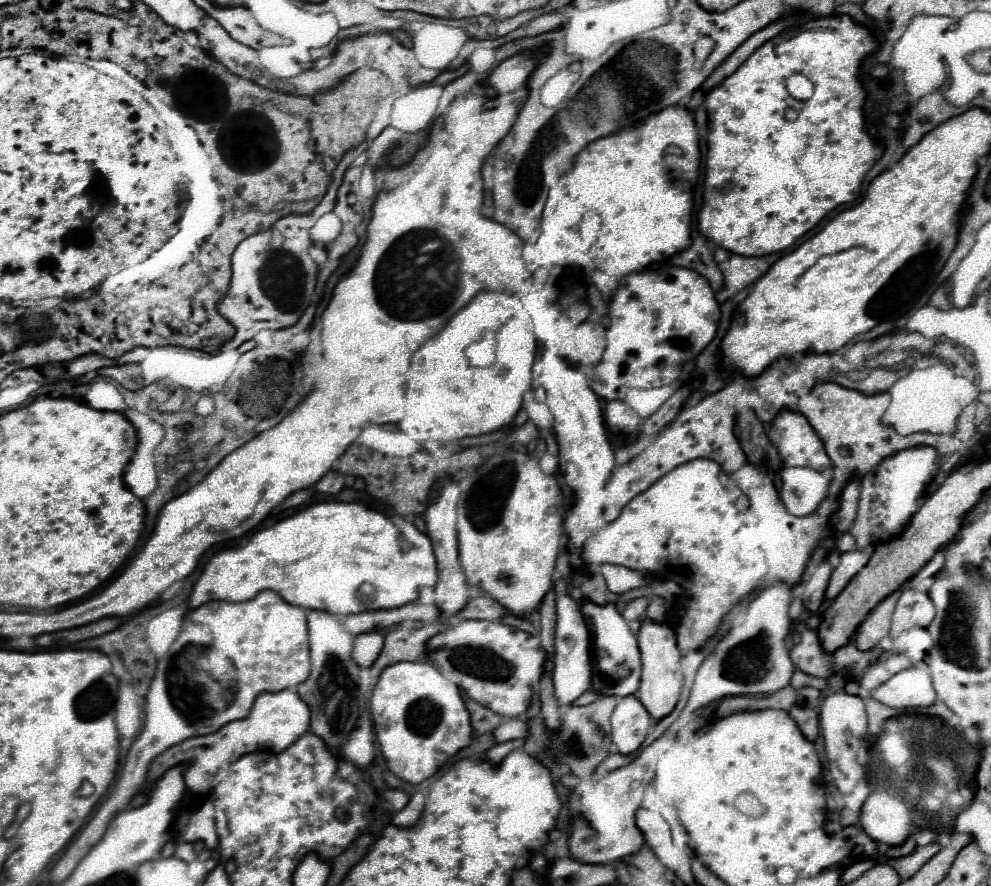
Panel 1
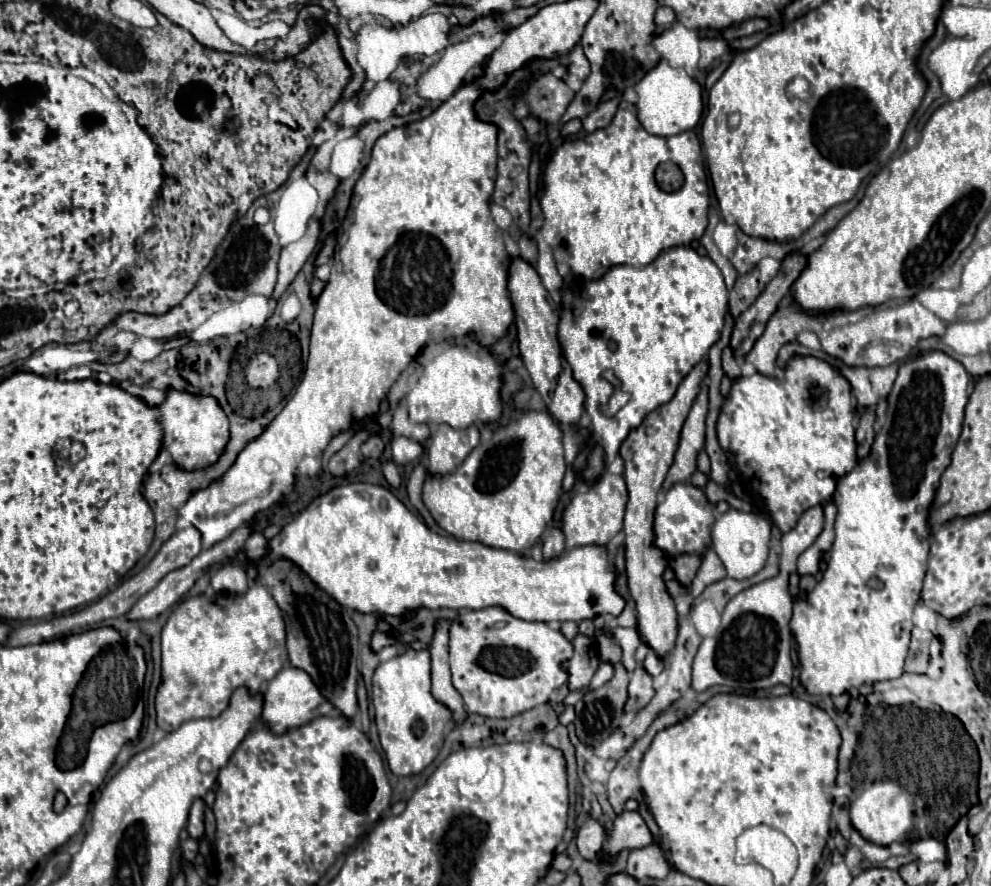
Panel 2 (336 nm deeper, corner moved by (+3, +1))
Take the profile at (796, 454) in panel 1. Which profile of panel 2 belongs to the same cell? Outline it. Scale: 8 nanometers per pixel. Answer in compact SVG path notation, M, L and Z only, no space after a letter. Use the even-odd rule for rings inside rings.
M760 373L752 377L740 377L738 381L732 383L730 399L722 405L718 425L716 425L718 441L722 449L734 459L738 473L744 479L746 475L758 479L756 491L764 499L772 521L778 525L782 533L794 529L800 515L806 509L814 505L824 505L826 501L830 501L836 491L836 479L848 475L848 471L852 471L858 463L854 427L852 427L854 397L852 397L850 383L844 377L834 373L834 393L830 389L830 395L826 395L826 389L822 385L822 403L812 405L808 401L808 391L806 395L800 395L798 401L794 399L796 397L792 399L788 397L788 391L780 379L764 377Z

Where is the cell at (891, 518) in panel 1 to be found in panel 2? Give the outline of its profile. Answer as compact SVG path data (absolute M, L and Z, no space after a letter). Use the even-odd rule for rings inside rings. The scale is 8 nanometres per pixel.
M932 351L928 355L920 355L908 363L902 363L900 373L898 373L898 381L888 397L888 411L886 411L886 423L882 427L882 431L876 435L876 441L872 445L870 455L860 461L854 471L850 471L848 475L838 479L838 487L834 491L834 503L838 507L838 515L836 515L836 539L832 543L830 549L830 561L828 567L822 575L822 579L818 581L818 585L814 587L812 593L808 593L806 599L800 599L794 603L794 615L790 621L790 629L794 633L794 639L798 643L797 650L800 664L800 683L806 687L808 693L812 695L832 695L838 696L848 692L853 687L858 688L864 683L872 685L876 681L884 681L884 679L896 679L900 677L904 671L904 659L908 653L908 643L910 643L910 631L912 631L912 609L920 597L920 589L922 589L922 581L924 581L924 573L926 573L926 561L928 561L928 509L930 503L936 495L938 489L938 481L940 475L944 473L944 469L950 465L950 457L952 451L956 447L956 441L960 437L962 431L962 421L964 421L964 407L968 403L968 389L970 389L970 375L966 373L964 365L960 365L958 361L954 361L952 357L948 357L942 351ZM876 579L876 585L870 585L870 581Z

